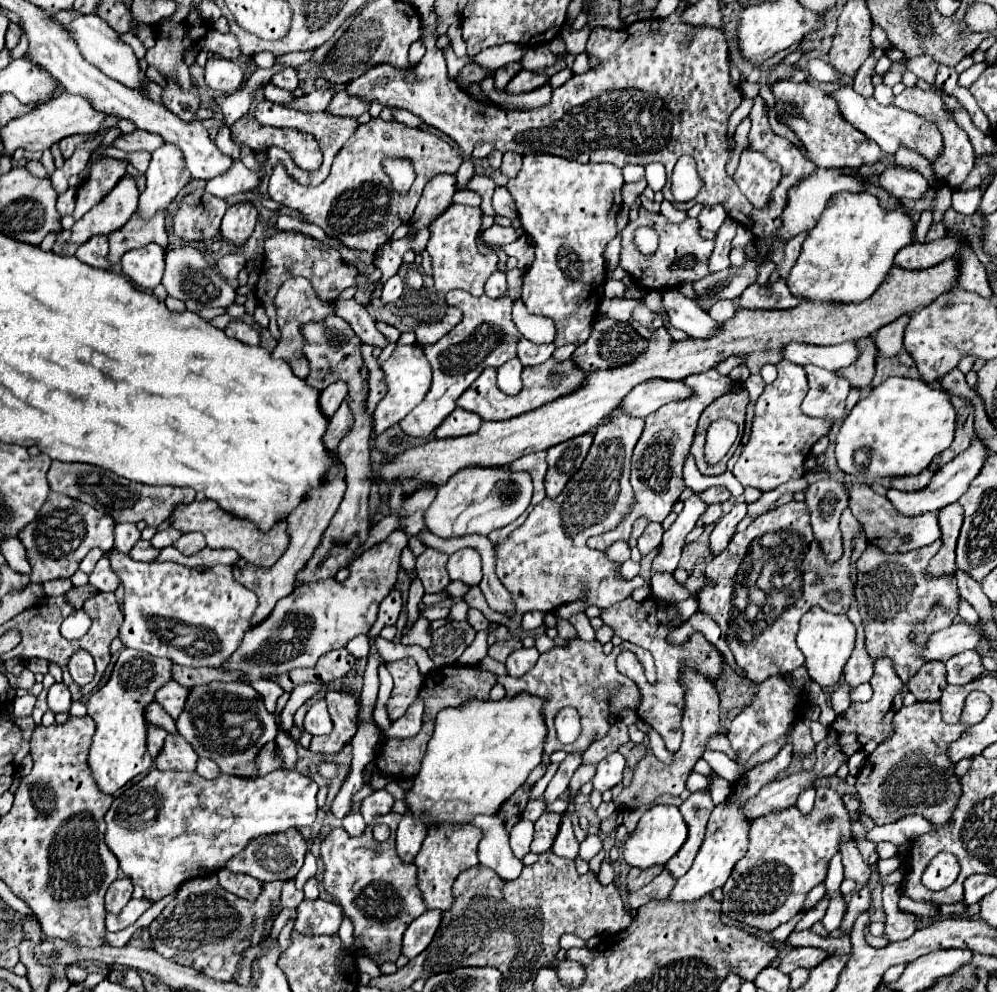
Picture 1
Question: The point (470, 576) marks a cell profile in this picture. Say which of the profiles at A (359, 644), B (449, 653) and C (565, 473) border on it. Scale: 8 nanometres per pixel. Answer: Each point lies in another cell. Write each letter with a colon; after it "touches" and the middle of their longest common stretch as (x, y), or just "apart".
A: apart
B: apart
C: apart

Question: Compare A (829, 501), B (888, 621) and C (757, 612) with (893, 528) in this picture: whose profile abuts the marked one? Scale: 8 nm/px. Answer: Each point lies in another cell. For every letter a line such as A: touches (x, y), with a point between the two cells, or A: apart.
A: touches (847, 494)
B: touches (902, 552)
C: touches (855, 518)

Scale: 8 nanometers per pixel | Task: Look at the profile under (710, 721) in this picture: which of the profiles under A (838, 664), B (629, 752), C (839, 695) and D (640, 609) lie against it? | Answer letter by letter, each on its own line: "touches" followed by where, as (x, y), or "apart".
A: apart
B: touches (633, 771)
C: apart
D: touches (684, 700)

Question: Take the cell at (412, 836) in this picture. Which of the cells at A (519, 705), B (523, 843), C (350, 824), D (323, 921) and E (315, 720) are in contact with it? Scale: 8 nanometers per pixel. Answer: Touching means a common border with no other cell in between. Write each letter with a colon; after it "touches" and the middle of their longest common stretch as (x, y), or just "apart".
A: touches (416, 820)
B: apart
C: apart
D: apart
E: apart

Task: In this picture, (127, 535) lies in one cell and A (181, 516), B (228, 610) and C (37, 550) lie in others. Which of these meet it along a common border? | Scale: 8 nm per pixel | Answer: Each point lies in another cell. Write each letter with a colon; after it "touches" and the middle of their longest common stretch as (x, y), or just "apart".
A: apart
B: touches (120, 552)
C: touches (114, 535)

